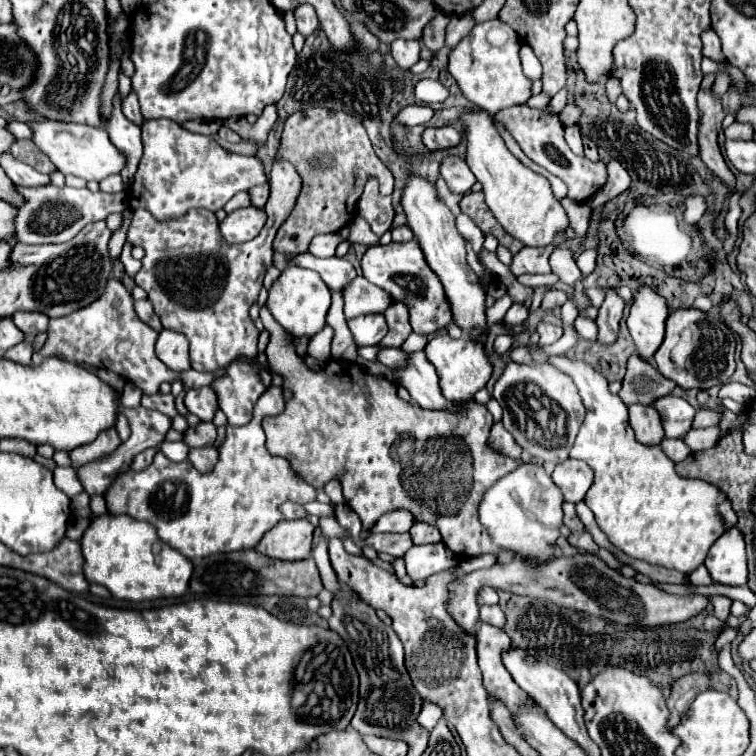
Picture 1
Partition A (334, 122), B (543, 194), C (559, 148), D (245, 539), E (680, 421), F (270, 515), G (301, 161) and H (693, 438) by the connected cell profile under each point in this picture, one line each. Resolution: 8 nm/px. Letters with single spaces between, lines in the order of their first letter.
A G
B
C
D F
E
H

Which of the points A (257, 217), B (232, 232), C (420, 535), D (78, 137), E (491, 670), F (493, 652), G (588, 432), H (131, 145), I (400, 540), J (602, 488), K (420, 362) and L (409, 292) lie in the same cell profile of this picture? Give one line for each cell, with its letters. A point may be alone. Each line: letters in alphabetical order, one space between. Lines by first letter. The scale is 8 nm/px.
A B
C
D
E F
G J
H
I
K
L

